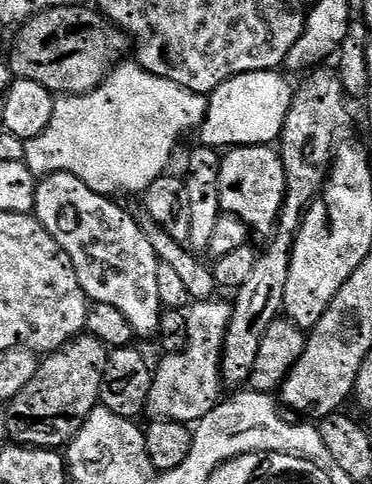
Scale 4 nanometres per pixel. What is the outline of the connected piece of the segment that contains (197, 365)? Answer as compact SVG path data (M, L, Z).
M211 299L194 301L186 313L187 348L182 353L167 353L154 369L152 391L148 391L146 413L163 421L197 423L223 400L222 344L230 322L231 302Z

